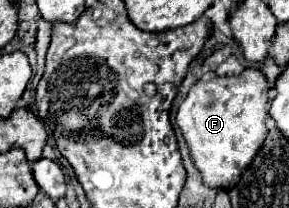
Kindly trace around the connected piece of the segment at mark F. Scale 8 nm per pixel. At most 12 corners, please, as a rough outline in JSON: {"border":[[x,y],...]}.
{"border":[[259,69],[197,81],[175,119],[207,187],[267,137]]}

